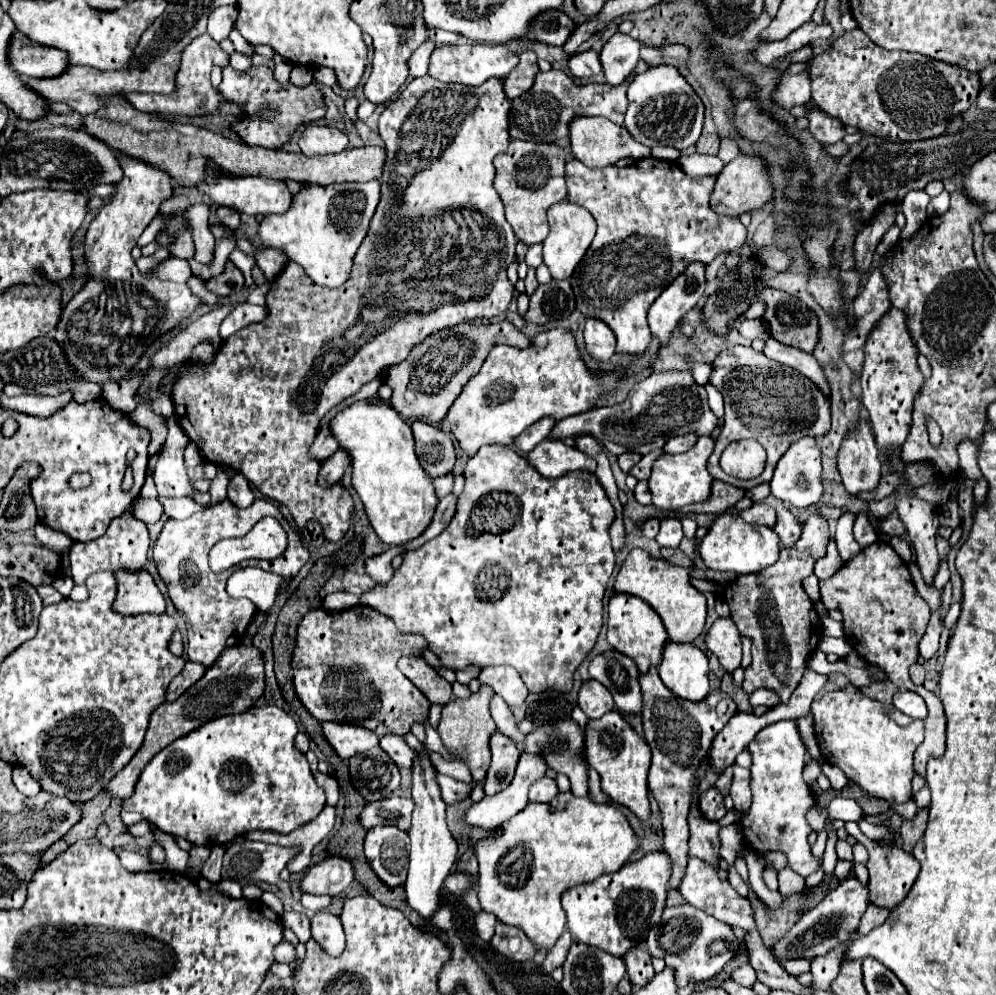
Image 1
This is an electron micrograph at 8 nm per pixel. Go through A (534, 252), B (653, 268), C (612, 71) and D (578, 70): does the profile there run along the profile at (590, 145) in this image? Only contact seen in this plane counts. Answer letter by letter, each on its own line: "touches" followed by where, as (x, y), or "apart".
A: apart
B: touches (591, 167)
C: apart
D: apart

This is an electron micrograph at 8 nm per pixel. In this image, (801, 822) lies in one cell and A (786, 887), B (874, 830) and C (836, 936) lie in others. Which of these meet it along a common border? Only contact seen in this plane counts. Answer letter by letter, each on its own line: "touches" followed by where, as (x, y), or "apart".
A: touches (795, 872)
B: apart
C: apart

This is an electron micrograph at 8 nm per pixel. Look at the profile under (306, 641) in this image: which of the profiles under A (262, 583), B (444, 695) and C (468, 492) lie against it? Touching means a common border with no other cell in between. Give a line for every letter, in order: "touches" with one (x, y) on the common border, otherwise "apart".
A: apart
B: touches (410, 679)
C: touches (395, 623)

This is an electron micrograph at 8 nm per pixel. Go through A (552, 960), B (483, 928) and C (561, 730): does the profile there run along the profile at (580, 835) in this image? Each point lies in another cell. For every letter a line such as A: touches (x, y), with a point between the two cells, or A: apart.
A: touches (555, 943)
B: touches (492, 913)
C: touches (577, 795)

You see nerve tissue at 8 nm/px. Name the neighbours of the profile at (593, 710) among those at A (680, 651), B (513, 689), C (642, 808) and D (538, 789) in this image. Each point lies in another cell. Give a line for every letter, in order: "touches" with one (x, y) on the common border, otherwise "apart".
A: apart
B: apart
C: touches (602, 715)
D: apart

